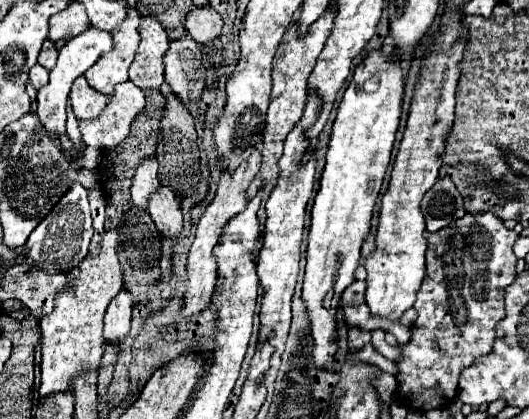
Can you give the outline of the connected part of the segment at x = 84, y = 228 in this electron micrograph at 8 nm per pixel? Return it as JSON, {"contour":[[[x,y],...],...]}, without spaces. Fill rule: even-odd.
{"contour":[[[73,183],[69,187],[69,191],[59,199],[59,203],[51,209],[51,213],[29,235],[25,257],[37,269],[41,269],[49,275],[69,273],[75,267],[79,267],[79,263],[87,257],[91,235],[93,235],[93,227],[91,227],[87,189],[81,183]]]}

